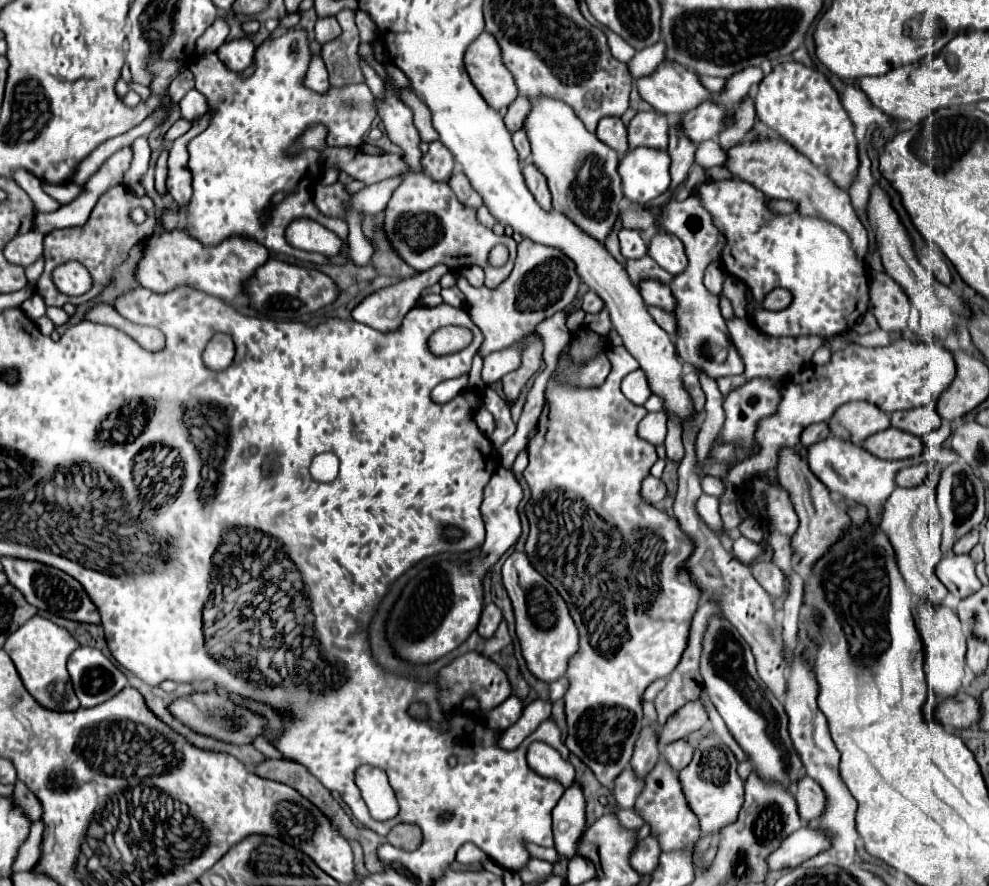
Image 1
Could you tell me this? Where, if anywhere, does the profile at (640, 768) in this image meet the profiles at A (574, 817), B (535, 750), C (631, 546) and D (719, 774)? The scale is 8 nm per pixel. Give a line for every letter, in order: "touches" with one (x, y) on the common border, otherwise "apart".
A: apart
B: apart
C: touches (634, 744)
D: apart

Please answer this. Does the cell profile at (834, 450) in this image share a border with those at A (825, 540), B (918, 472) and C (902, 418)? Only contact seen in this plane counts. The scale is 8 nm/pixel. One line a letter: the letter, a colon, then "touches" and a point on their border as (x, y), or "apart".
A: touches (818, 478)
B: touches (904, 467)
C: apart

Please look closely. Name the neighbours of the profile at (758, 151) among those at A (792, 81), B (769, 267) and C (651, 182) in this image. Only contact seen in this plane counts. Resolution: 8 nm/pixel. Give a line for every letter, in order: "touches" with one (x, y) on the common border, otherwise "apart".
A: touches (811, 161)
B: touches (837, 227)
C: apart

